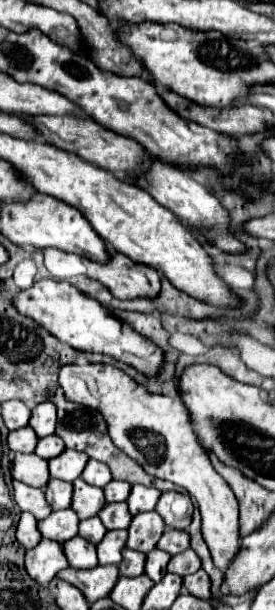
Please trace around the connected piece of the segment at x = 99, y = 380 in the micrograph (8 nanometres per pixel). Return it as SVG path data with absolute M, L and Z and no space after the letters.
M77 363L63 365L59 383L69 401L97 409L107 425L111 441L133 457L149 475L181 485L197 501L203 519L203 539L211 551L213 563L225 573L241 547L239 505L223 477L213 469L207 451L197 441L189 425L189 413L177 395L151 395L129 375L113 365Z

